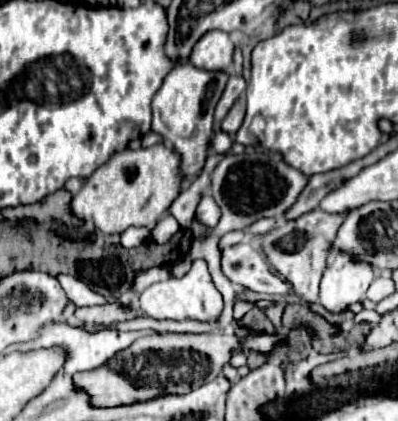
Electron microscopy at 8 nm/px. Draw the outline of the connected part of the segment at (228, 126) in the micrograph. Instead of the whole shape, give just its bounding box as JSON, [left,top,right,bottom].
[220,93,246,135]

